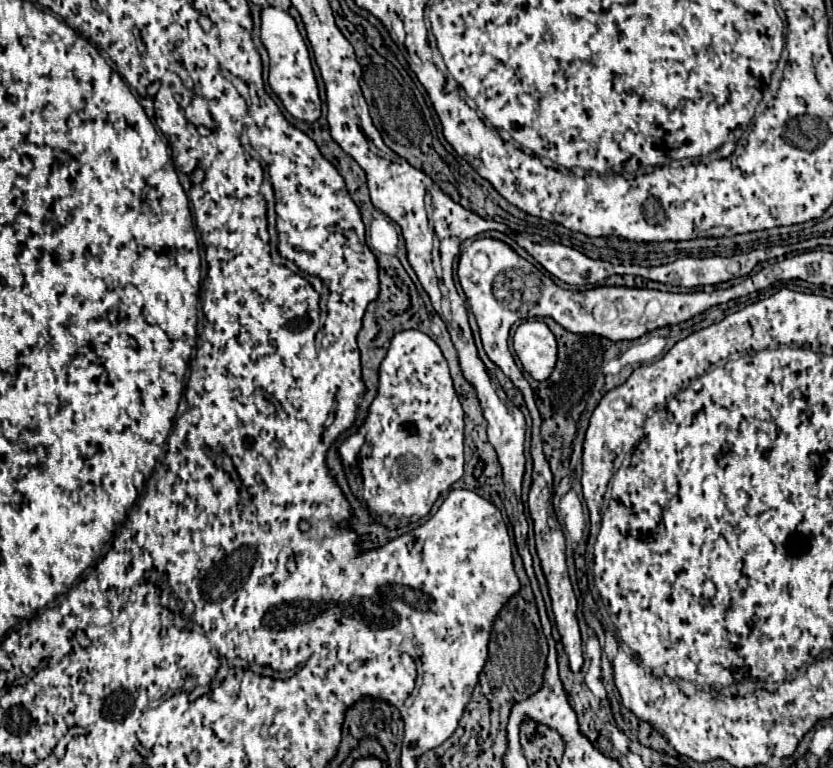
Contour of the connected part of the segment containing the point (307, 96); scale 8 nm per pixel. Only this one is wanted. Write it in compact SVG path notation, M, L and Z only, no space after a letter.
M265 6L261 10L261 42L269 52L271 64L269 64L269 86L283 102L285 110L301 122L315 122L321 116L321 100L319 90L315 82L315 74L311 68L307 46L297 30L297 24L293 16L285 10Z

